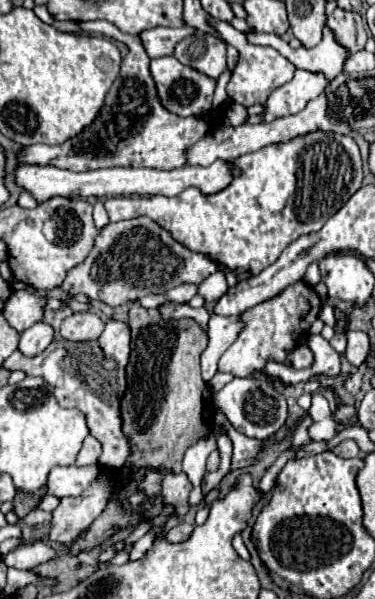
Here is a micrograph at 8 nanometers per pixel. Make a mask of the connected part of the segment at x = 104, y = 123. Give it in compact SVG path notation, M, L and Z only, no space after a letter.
M52 19L52 25L56 29L68 31L68 33L102 33L116 41L122 41L128 45L128 55L122 61L120 75L112 83L104 107L98 113L98 117L74 139L64 141L62 145L32 145L26 147L18 159L22 163L34 163L34 165L52 165L58 169L70 169L70 171L92 171L92 169L106 169L106 167L156 167L156 169L178 169L186 163L186 149L200 141L204 135L212 131L216 123L222 123L222 109L212 109L206 115L190 115L180 117L176 113L170 113L156 91L154 79L150 75L150 57L142 45L140 35L122 33L112 23L104 21L86 21L86 23L74 23L74 21L56 21Z

